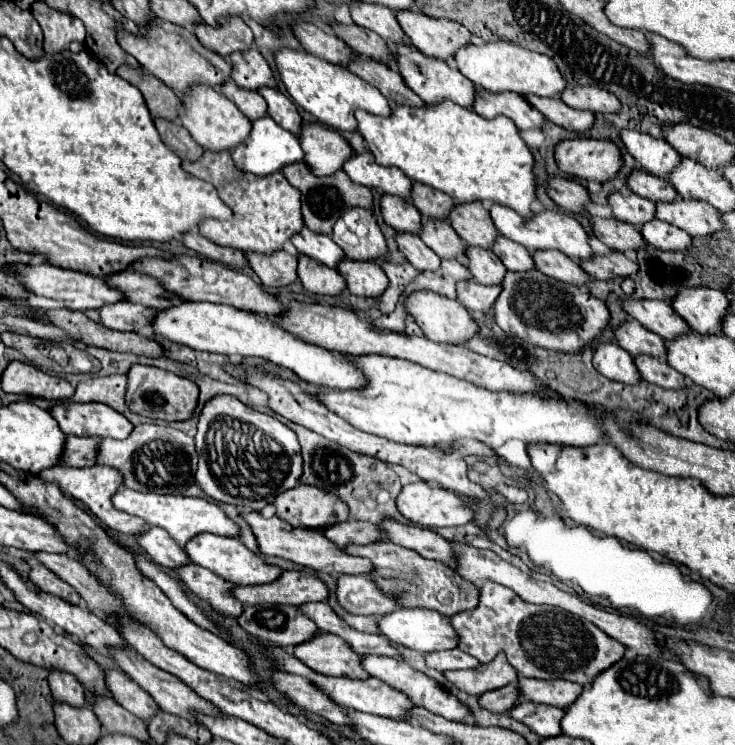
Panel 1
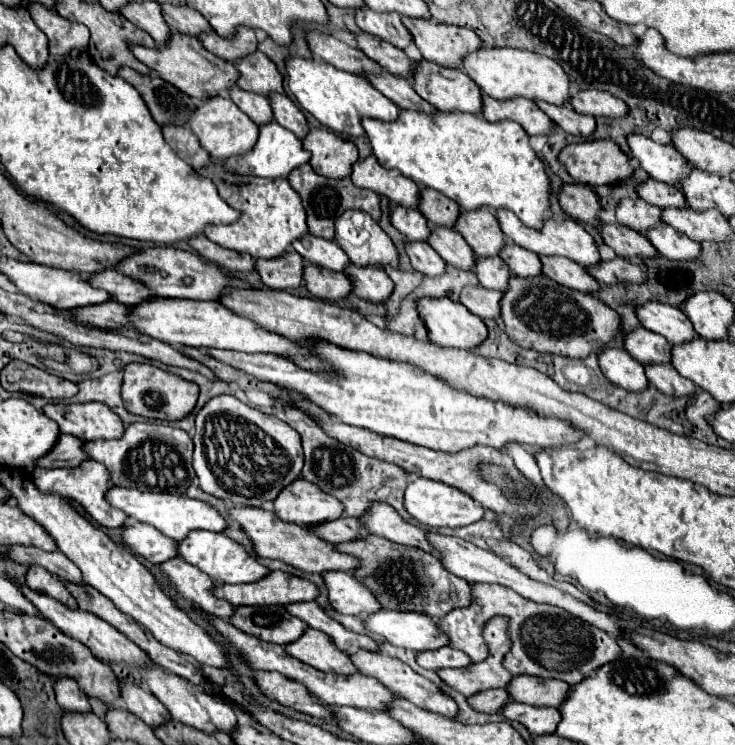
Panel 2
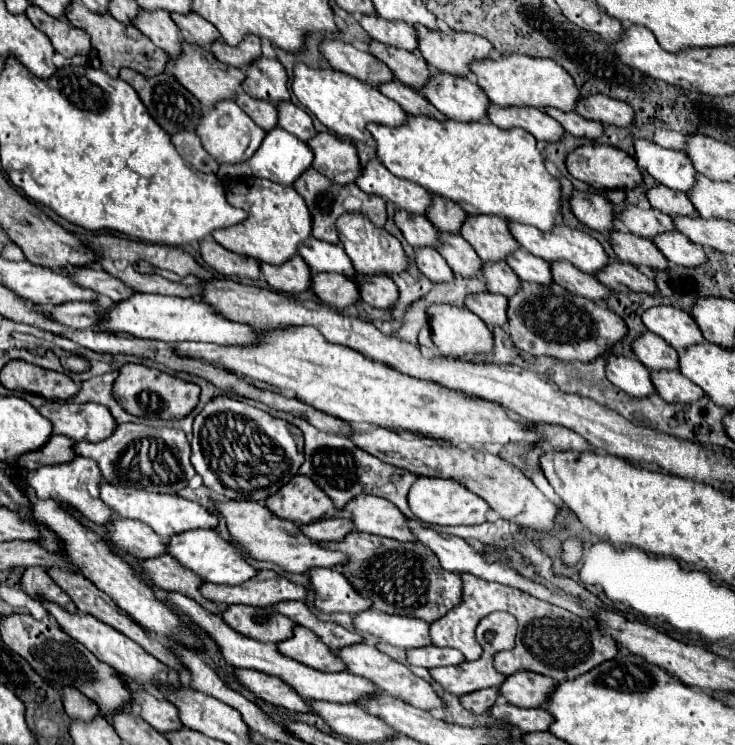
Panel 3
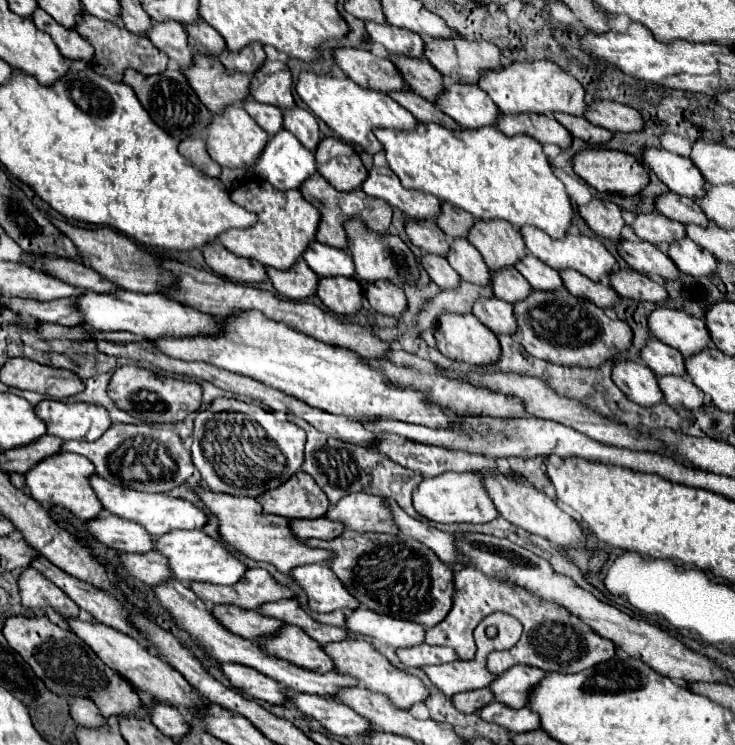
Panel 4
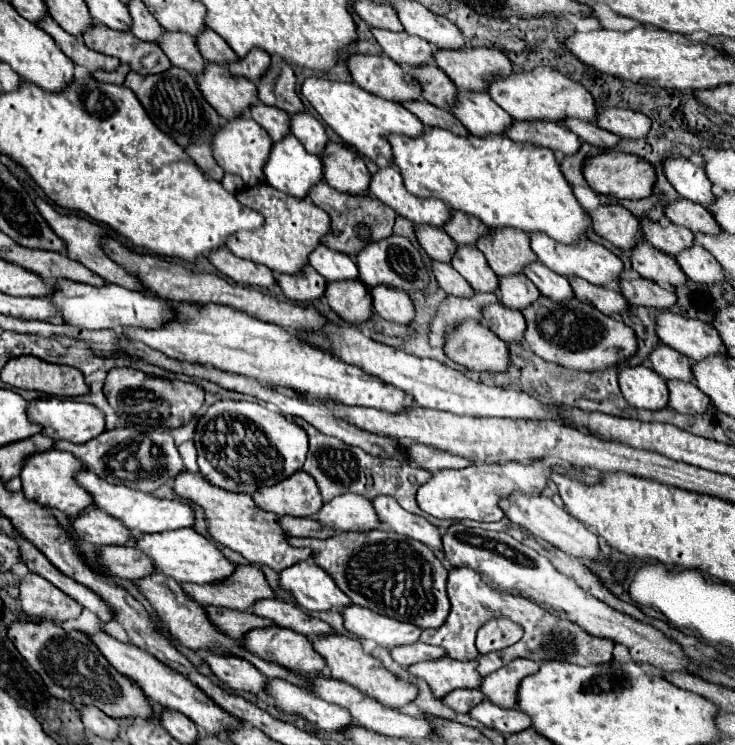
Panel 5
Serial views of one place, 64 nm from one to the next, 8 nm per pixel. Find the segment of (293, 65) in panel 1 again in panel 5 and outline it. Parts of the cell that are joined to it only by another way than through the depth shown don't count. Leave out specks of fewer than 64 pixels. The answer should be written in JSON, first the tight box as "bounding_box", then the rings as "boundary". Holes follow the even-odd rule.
{"bounding_box":[300,78,424,160],"boundary":[[[306,78],[302,82],[300,94],[314,106],[314,110],[322,116],[322,120],[350,146],[354,146],[364,156],[376,160],[378,156],[392,158],[390,144],[384,140],[386,134],[408,134],[408,136],[420,136],[424,130],[424,124],[408,112],[402,104],[380,100],[380,96],[372,96],[370,92],[364,92],[364,88],[356,86],[354,82],[332,82],[326,78]]]}

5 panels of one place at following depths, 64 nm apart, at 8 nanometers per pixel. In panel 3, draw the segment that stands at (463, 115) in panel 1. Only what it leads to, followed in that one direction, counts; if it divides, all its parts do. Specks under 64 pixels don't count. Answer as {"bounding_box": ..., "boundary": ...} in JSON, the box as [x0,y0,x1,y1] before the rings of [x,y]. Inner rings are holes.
{"bounding_box":[366,116,560,230],"boundary":[[[408,116],[402,126],[382,126],[368,124],[366,126],[376,142],[376,154],[382,164],[396,176],[404,180],[412,180],[426,188],[428,192],[440,194],[456,204],[466,214],[494,214],[502,218],[516,220],[520,224],[534,226],[538,230],[550,230],[556,224],[556,214],[560,214],[560,182],[546,170],[544,156],[536,148],[534,136],[524,132],[522,128],[502,130],[492,122],[476,122],[464,124],[452,118],[444,122],[432,120],[430,116]]]}

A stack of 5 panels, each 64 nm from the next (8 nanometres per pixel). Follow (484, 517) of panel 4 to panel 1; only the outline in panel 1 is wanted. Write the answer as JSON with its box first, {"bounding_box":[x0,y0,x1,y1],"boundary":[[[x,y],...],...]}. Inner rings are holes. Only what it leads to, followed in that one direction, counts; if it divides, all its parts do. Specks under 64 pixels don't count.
{"bounding_box":[396,480,474,528],"boundary":[[[424,480],[402,486],[396,498],[396,508],[410,522],[426,528],[460,526],[474,518],[474,512],[458,494],[440,486],[430,486]]]}

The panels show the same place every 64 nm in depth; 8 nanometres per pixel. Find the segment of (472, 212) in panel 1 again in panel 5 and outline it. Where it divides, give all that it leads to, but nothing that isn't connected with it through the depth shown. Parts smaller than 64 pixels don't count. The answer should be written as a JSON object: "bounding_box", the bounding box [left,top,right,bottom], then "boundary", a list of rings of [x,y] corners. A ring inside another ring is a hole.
{"bounding_box":[476,228,536,276],"boundary":[[[494,228],[488,236],[476,242],[476,248],[486,256],[496,276],[520,274],[526,264],[536,260],[530,248],[528,234],[516,232],[514,228]]]}

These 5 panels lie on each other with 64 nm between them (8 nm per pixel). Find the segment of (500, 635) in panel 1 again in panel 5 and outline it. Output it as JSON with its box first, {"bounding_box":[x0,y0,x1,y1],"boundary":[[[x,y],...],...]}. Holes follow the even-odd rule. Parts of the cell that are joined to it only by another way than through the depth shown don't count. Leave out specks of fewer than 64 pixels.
{"bounding_box":[420,568,614,676],"boundary":[[[452,568],[448,576],[448,598],[450,598],[450,614],[446,622],[440,628],[432,630],[422,630],[420,642],[440,646],[448,650],[448,656],[454,660],[476,660],[478,662],[478,672],[482,676],[488,676],[502,666],[510,664],[516,658],[528,658],[536,662],[544,660],[568,660],[570,664],[578,666],[592,666],[592,664],[606,664],[612,660],[612,648],[614,642],[608,638],[598,638],[588,632],[584,632],[578,624],[550,614],[546,608],[538,606],[536,602],[520,596],[520,594],[508,594],[492,588],[486,584],[478,572],[470,568]],[[494,616],[506,616],[520,624],[524,628],[524,636],[520,642],[516,642],[512,648],[490,652],[490,654],[478,654],[474,640],[476,640],[476,630],[488,622]]]}

